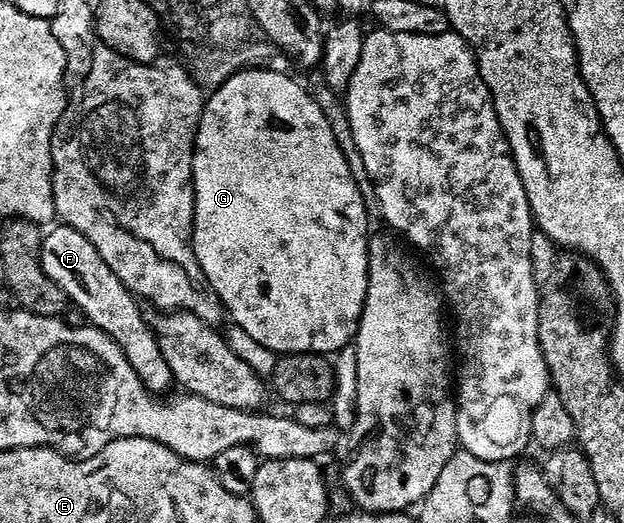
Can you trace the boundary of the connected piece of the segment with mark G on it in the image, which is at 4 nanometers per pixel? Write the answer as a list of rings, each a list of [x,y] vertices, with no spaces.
[[[269,66],[245,67],[227,78],[217,88],[208,93],[201,109],[199,126],[193,143],[193,211],[192,246],[195,258],[207,278],[207,282],[221,299],[222,309],[230,316],[232,323],[242,327],[247,334],[269,347],[276,354],[286,352],[319,352],[334,354],[345,343],[357,335],[357,323],[363,310],[367,294],[367,258],[369,257],[369,238],[371,219],[364,208],[359,187],[351,178],[350,167],[335,142],[334,135],[327,124],[319,106],[312,100],[305,84],[292,80],[285,72],[272,72]]]

